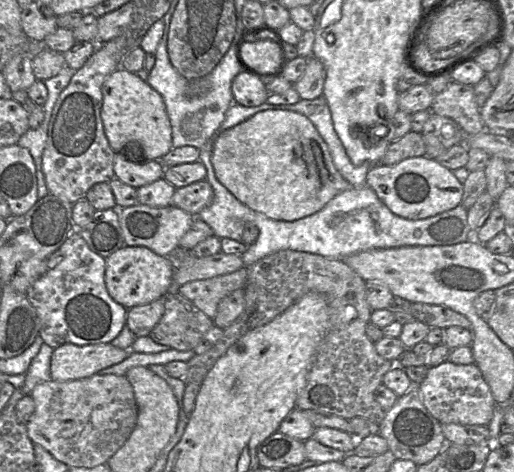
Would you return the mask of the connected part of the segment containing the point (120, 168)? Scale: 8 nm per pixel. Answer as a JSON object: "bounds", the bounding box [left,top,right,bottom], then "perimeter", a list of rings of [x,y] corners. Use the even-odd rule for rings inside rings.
{"bounds":[114,153,165,189],"perimeter":[[[124,153],[114,155],[115,178],[136,189],[163,178],[165,167],[161,160],[142,161],[141,154],[133,157],[138,162],[129,161]]]}

